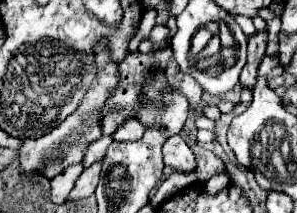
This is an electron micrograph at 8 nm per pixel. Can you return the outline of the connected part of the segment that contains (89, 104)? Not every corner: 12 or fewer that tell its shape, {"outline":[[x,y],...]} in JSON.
{"outline":[[105,42],[81,106],[19,150],[23,172],[47,178],[81,162],[101,138],[99,108],[119,82]]}

